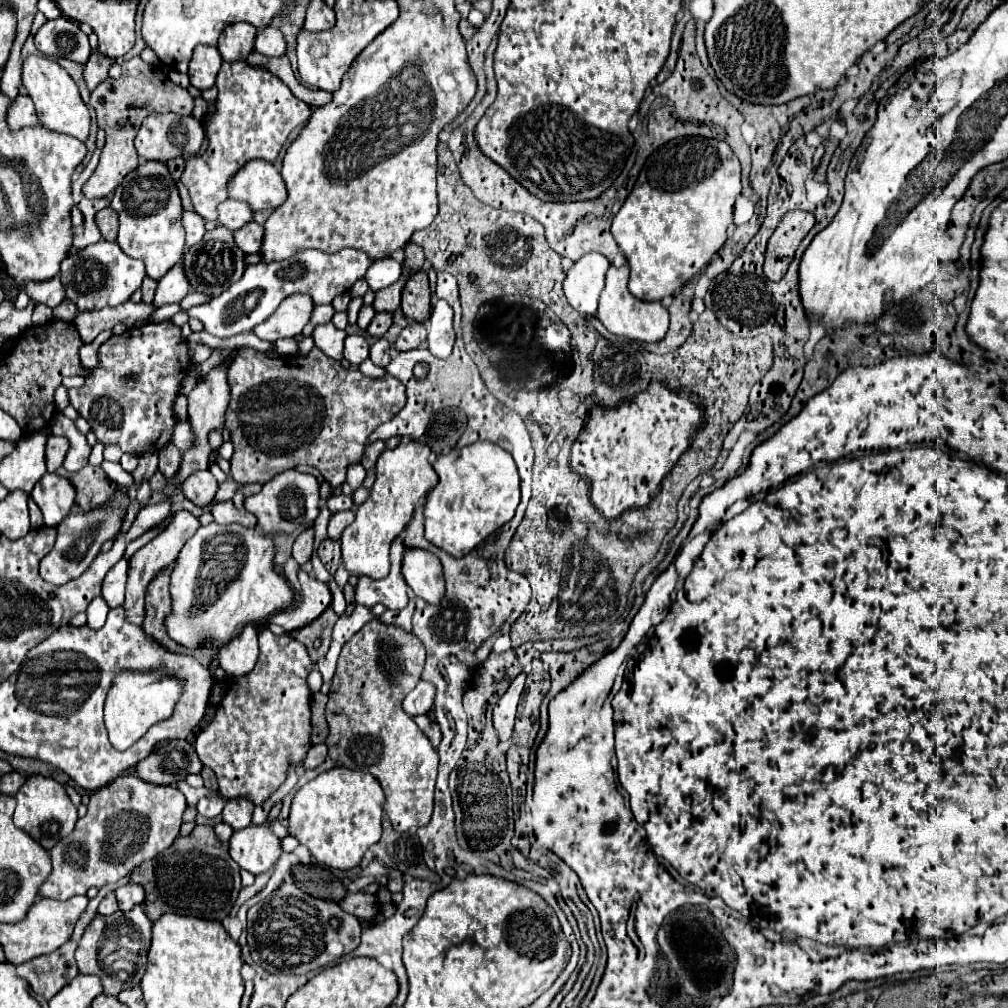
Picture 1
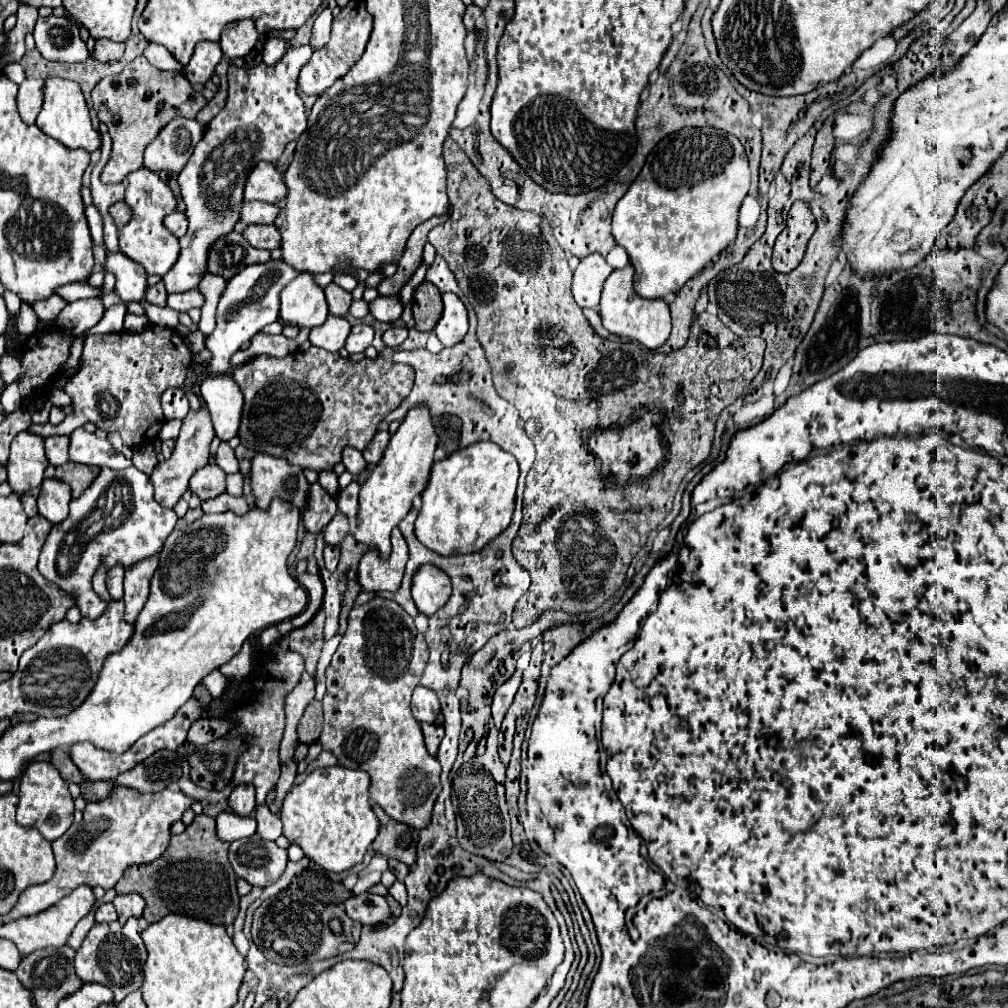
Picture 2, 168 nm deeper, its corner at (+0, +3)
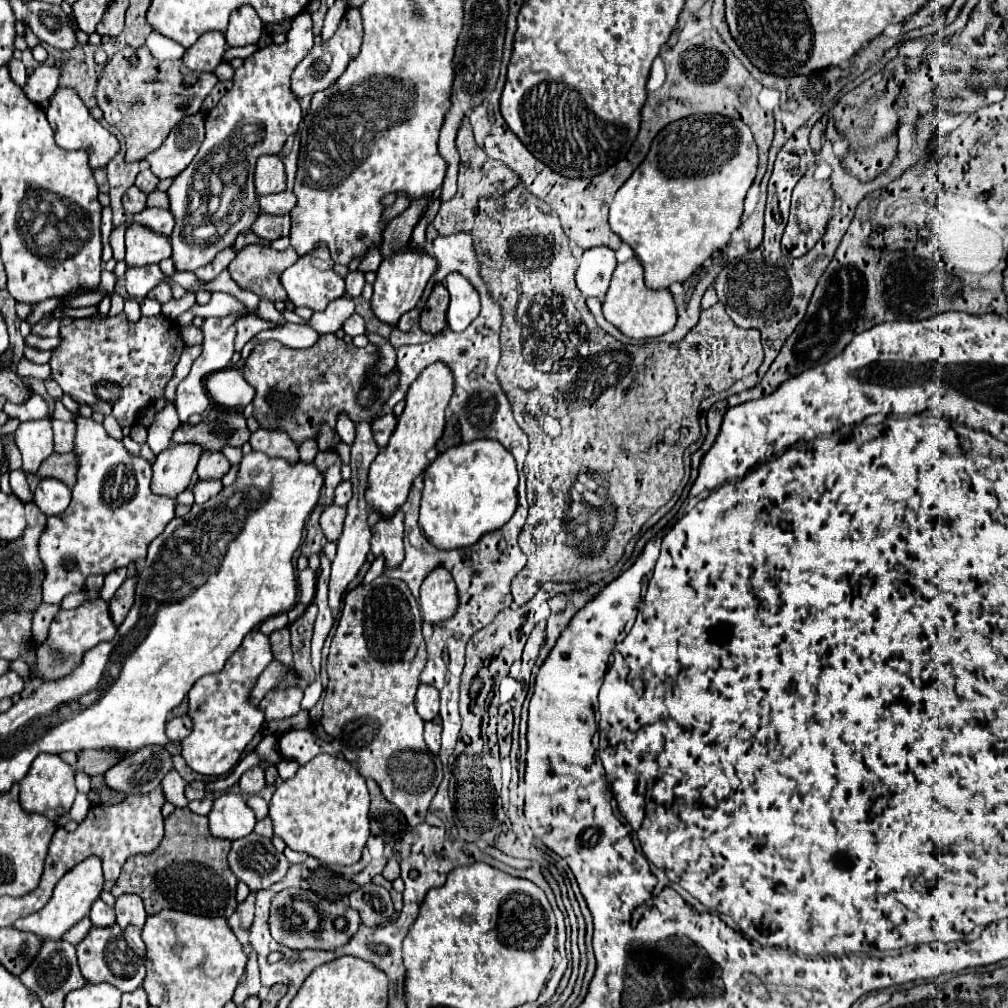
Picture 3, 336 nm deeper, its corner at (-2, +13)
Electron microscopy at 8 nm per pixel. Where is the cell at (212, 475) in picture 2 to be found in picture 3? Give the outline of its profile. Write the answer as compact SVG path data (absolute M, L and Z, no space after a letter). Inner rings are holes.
M204 450L196 466L200 478L214 478L214 480L220 480L228 470L230 470L228 458L222 452L212 452L212 450Z

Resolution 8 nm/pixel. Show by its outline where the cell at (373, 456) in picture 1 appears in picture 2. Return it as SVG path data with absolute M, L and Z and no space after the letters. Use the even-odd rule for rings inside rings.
M378 430L376 436L372 438L372 442L368 444L368 448L362 452L364 454L364 460L368 464L378 464L386 446L388 446L388 440L390 440L390 434L386 430Z

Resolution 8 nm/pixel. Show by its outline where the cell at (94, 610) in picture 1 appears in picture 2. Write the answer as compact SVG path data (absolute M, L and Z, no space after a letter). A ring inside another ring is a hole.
M130 466L124 470L102 470L96 482L80 496L70 502L70 514L64 522L56 524L48 534L48 540L42 548L38 570L40 574L54 582L58 588L64 588L68 594L76 596L76 604L86 618L100 618L106 610L106 600L102 600L92 590L92 576L106 558L106 566L124 564L126 568L134 562L156 554L168 534L174 530L178 516L170 508L162 508L152 498L150 478L138 468ZM76 528L78 540L66 542L66 534Z

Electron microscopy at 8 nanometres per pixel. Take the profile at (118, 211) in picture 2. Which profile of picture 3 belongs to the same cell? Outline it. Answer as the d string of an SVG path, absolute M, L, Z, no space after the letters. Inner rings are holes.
M132 186L132 188L128 188L126 196L122 198L122 204L128 214L138 214L138 212L142 212L142 208L146 208L146 198L148 196L142 190Z

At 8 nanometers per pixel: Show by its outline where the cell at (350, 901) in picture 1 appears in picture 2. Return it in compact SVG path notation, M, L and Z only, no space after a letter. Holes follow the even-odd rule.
M362 892L344 902L344 908L352 920L358 920L364 926L374 926L390 918L390 908L384 896Z

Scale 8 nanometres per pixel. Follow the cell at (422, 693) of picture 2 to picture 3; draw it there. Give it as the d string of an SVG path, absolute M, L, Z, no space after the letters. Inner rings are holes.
M420 684L418 686L418 692L416 692L416 712L422 716L424 722L430 722L438 716L438 710L440 710L440 696L438 696L438 690L428 686L428 684Z

